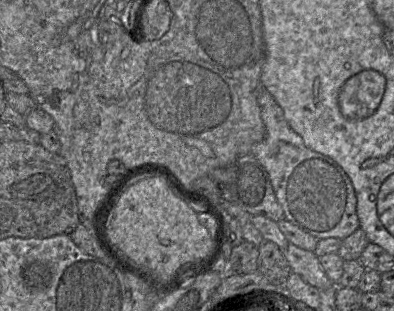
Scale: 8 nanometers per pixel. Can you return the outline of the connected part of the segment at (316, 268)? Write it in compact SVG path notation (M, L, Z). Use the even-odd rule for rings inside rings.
M291 243L284 250L292 273L299 275L306 283L324 290L334 285L320 266L318 256L313 251L304 250Z

